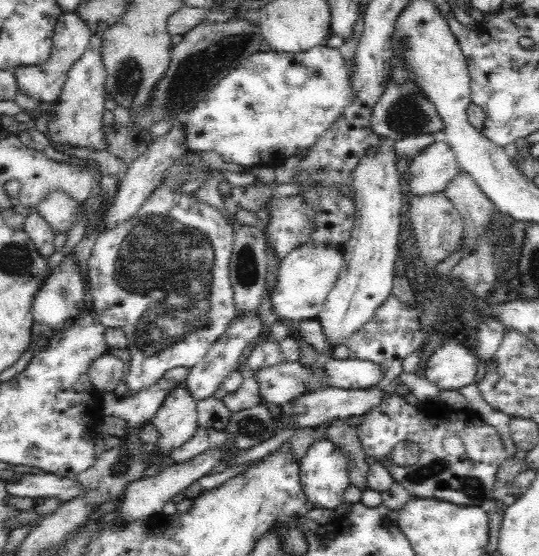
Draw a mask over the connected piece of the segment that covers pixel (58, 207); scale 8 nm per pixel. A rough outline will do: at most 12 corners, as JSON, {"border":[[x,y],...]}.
{"border":[[51,192],[34,210],[53,229],[75,225],[77,201]]}

